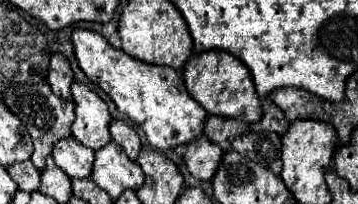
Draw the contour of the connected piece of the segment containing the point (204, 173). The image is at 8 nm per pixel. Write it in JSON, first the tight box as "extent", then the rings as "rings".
{"extent":[183,135,223,181],"rings":[[[201,135],[199,139],[193,139],[191,143],[187,143],[183,161],[195,179],[209,181],[219,165],[221,155],[223,155],[223,149],[215,147],[215,143],[205,139],[205,135]]]}

